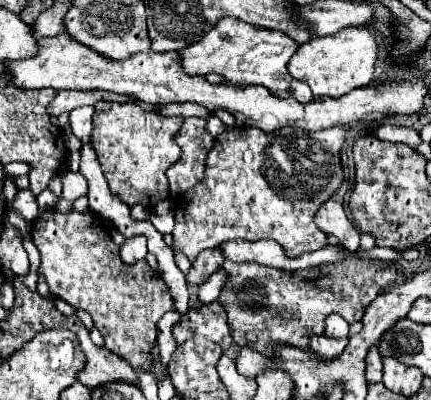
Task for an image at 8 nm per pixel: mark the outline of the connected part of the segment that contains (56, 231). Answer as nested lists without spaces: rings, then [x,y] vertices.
[[[45,210],[39,212],[39,216],[33,222],[31,238],[35,246],[41,252],[41,266],[39,272],[43,274],[49,292],[65,302],[69,302],[75,308],[87,310],[95,322],[95,328],[105,338],[105,348],[127,360],[133,368],[149,368],[149,350],[157,338],[157,322],[167,312],[173,310],[173,296],[169,294],[167,284],[163,284],[163,278],[145,262],[137,262],[133,266],[123,264],[119,258],[119,246],[107,238],[107,228],[99,222],[101,218],[95,216],[91,210],[85,212],[67,212],[61,214],[57,210]]]

